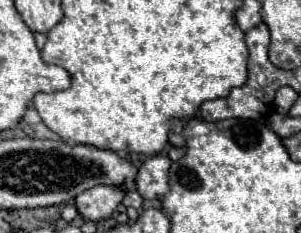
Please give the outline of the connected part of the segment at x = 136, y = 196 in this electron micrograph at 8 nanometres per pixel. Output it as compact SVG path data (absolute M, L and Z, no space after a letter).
M130 189L128 193L126 193L126 197L122 199L122 203L126 205L126 207L134 207L134 209L142 209L142 203L144 203L144 199L142 199L142 195L136 191L136 189Z

